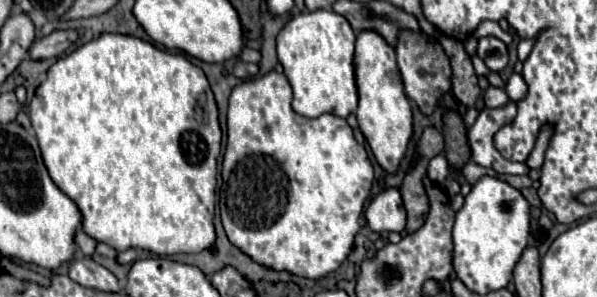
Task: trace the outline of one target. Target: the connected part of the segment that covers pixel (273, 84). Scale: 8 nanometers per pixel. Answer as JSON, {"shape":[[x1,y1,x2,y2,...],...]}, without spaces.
{"shape":[[271,71,263,77,257,79,249,79,239,83,229,97,229,113,227,113,227,149,225,149,225,157,223,157,223,169,221,169,221,193,219,193,219,211,221,211,221,221,225,227,225,233,229,237,229,241,233,245,237,245,243,253,247,253,251,259,255,259,257,263,269,267,269,269,277,269,277,271,289,271,301,277,325,277,327,273,335,271,351,253,353,249,353,239,357,235,357,231,361,229,359,219,363,215,363,205,369,197,371,191,371,183,373,183,373,167,369,163,367,151,363,145,359,145,353,137,353,129,349,127,349,123,333,113,325,113,317,119,305,119,303,115,295,113,291,107,293,101,293,89,289,79,283,73]]}

